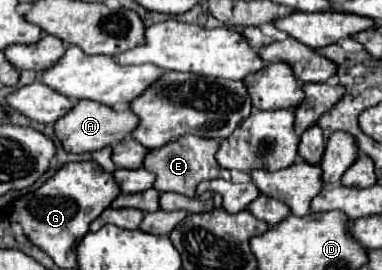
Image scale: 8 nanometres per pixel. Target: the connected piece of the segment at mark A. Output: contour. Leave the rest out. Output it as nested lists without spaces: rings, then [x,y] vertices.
[[[79,99],[71,107],[71,111],[67,111],[63,117],[55,121],[53,127],[55,127],[55,135],[59,137],[67,153],[91,153],[107,145],[115,145],[125,135],[129,135],[137,127],[137,117],[131,111],[113,111],[111,107],[101,105],[97,101]]]

